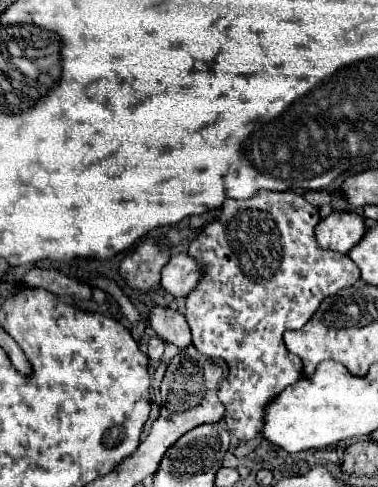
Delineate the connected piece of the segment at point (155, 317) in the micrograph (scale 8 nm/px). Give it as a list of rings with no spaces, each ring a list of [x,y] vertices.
[[[154,308],[150,312],[148,320],[150,328],[166,342],[178,346],[180,350],[186,350],[192,344],[192,334],[188,328],[186,318],[170,308]]]

